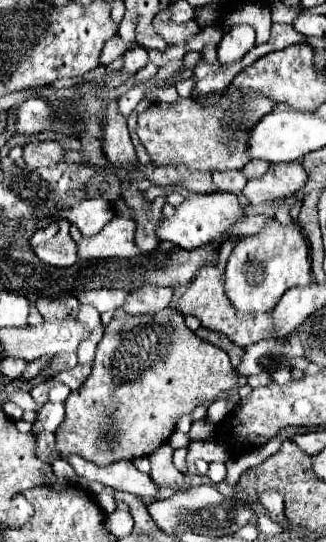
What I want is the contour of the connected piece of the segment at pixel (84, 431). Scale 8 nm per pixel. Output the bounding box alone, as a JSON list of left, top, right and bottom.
[55,309,239,467]

